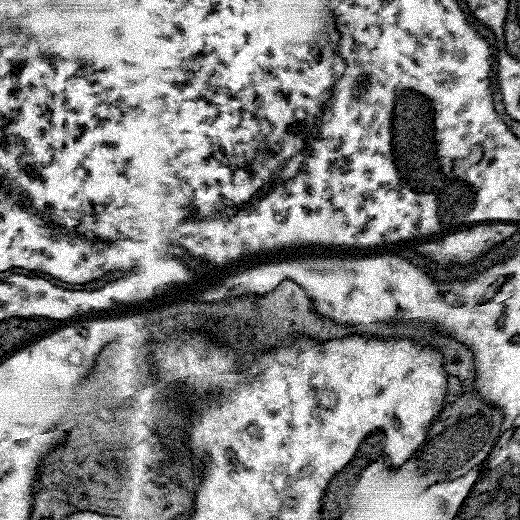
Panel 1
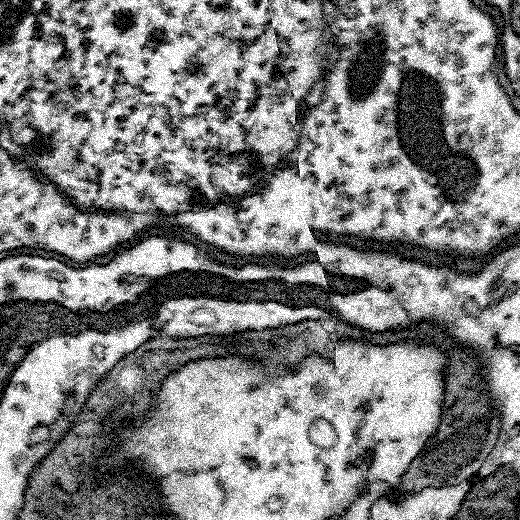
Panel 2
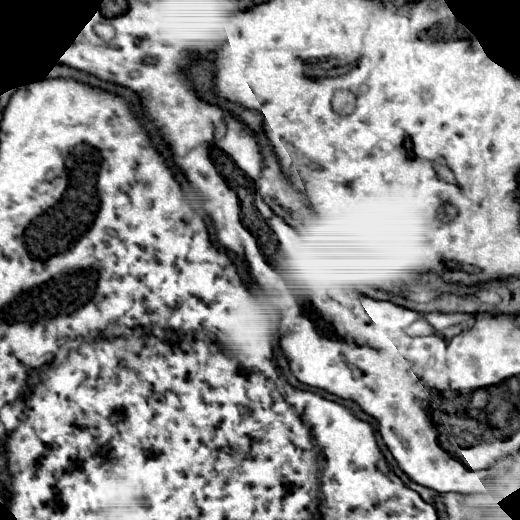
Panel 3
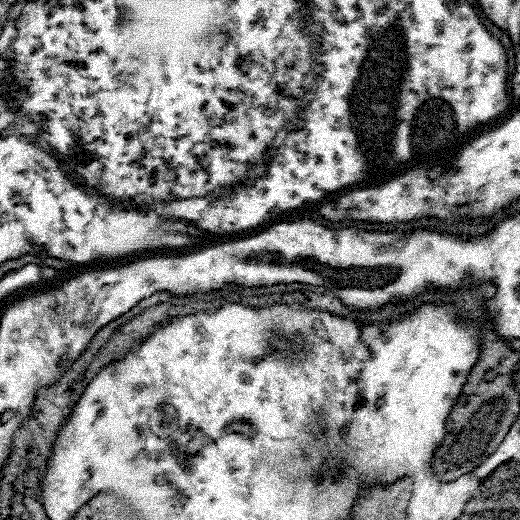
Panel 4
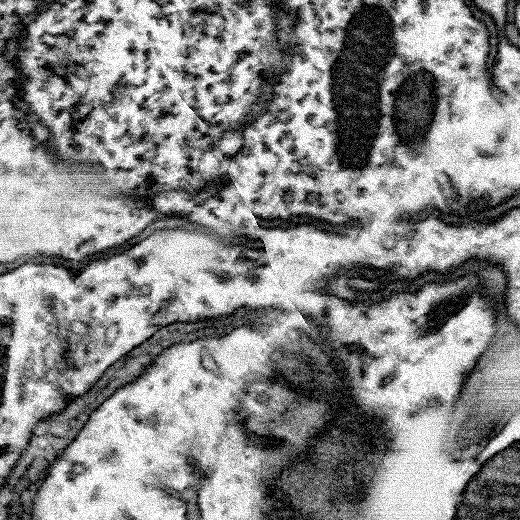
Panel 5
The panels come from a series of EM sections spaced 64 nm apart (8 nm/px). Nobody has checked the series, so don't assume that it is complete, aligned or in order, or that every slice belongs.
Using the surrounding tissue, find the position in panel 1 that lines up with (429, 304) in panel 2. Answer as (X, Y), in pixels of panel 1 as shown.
(417, 296)

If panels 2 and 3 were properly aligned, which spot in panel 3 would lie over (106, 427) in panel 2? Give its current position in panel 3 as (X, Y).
(472, 276)

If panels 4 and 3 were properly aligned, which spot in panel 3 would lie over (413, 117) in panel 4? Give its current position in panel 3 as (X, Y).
(50, 255)

